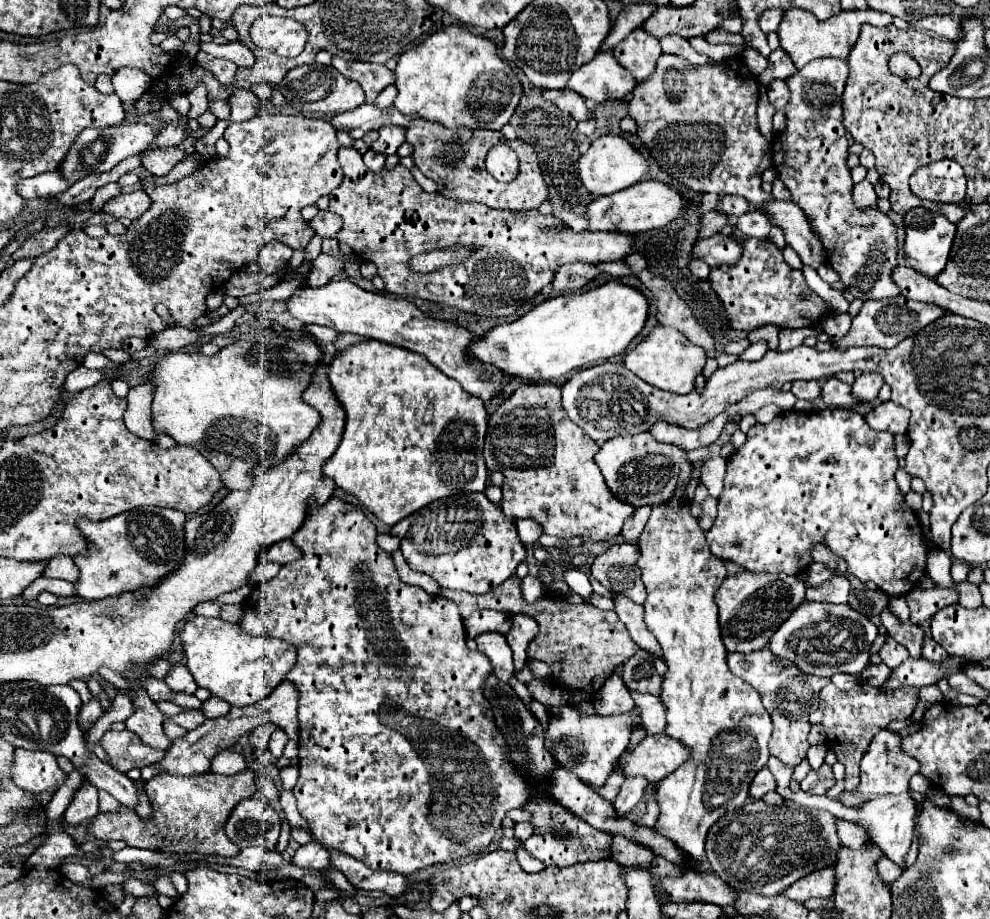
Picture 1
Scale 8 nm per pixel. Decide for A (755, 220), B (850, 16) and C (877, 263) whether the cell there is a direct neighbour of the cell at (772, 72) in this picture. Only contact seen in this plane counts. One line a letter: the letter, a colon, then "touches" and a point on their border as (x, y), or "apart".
A: apart
B: touches (789, 56)
C: touches (791, 75)

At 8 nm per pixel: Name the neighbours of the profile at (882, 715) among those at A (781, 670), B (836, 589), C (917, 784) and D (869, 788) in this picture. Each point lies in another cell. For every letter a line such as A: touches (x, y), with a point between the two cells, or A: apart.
A: touches (820, 691)
B: apart
C: apart
D: touches (859, 766)

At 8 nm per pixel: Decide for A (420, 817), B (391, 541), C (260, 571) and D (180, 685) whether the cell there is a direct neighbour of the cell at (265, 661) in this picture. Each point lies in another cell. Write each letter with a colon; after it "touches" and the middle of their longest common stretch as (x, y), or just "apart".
A: touches (273, 637)
B: apart
C: apart
D: touches (192, 675)

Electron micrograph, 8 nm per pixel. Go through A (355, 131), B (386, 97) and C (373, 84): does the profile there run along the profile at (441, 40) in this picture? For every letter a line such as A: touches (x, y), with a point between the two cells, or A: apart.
A: touches (396, 108)
B: touches (396, 95)
C: touches (395, 76)

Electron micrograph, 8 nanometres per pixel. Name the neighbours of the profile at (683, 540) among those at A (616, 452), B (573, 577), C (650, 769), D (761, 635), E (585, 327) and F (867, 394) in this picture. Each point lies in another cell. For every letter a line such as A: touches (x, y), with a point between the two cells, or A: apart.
A: touches (661, 504)
B: apart
C: touches (681, 762)
D: touches (718, 617)
E: apart
F: apart

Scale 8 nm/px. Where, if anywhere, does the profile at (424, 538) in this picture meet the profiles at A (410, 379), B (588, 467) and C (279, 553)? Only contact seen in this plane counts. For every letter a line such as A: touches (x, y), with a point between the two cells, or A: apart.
A: touches (434, 501)
B: touches (504, 513)
C: apart

